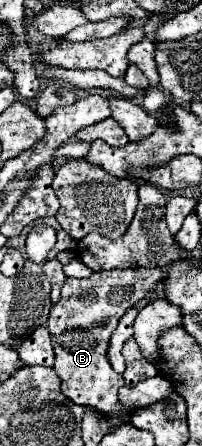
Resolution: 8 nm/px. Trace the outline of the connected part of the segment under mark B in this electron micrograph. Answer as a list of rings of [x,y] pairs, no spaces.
[[[127,268],[93,272],[89,278],[67,278],[61,298],[53,304],[47,328],[55,348],[55,372],[61,378],[61,392],[79,406],[93,406],[99,412],[121,412],[117,390],[125,384],[123,376],[113,372],[105,350],[111,332],[117,328],[125,310],[133,308],[145,294],[165,278],[165,272],[153,268]]]

